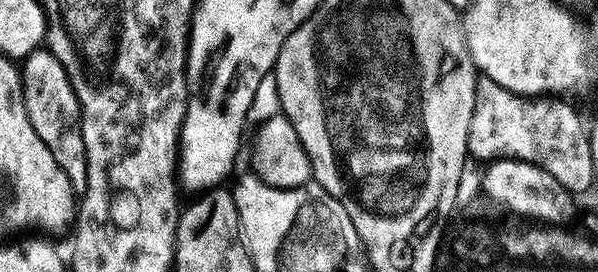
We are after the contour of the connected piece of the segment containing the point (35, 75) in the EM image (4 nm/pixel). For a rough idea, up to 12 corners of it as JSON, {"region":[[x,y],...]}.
{"region":[[37,48],[19,73],[26,116],[73,191],[86,188],[80,105]]}

